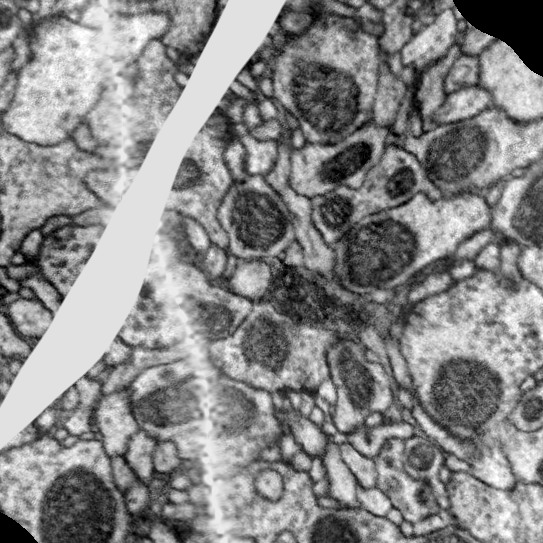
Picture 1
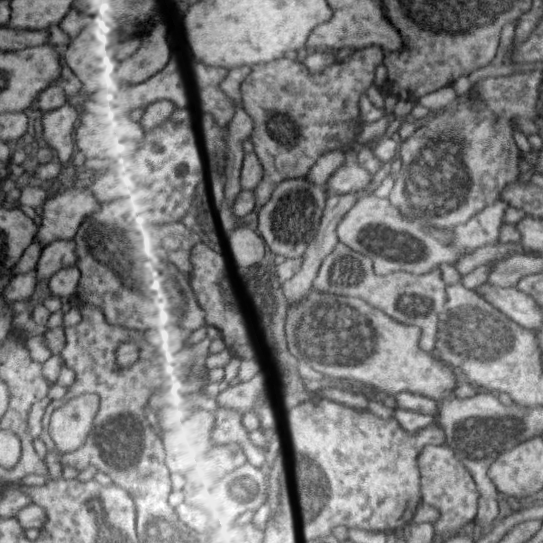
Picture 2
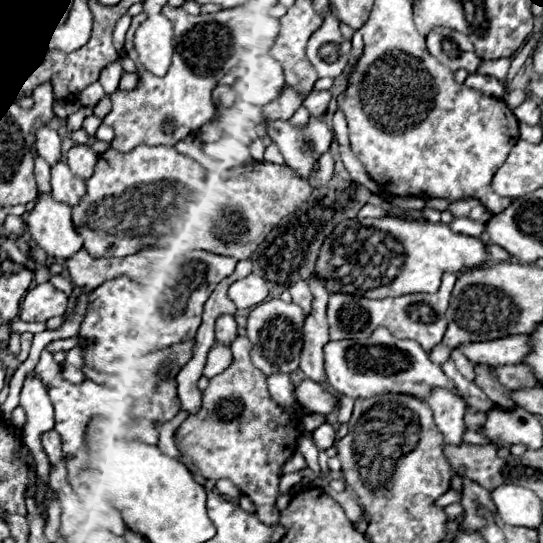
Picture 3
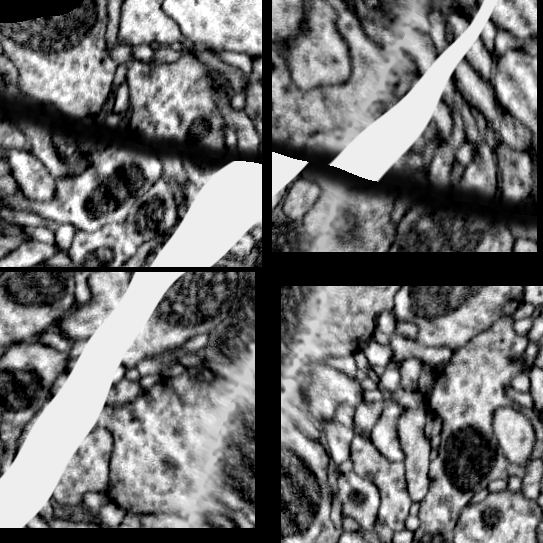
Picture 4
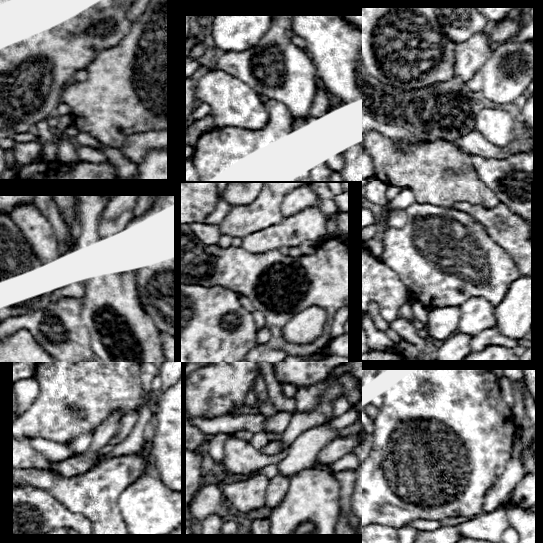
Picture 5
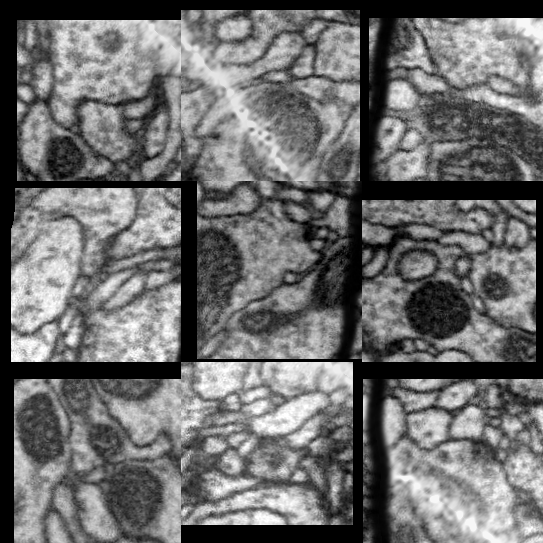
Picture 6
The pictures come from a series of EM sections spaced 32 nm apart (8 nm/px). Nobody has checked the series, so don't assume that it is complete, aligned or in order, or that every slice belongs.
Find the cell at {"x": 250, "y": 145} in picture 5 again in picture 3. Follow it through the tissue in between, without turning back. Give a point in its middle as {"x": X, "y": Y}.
{"x": 418, "y": 130}

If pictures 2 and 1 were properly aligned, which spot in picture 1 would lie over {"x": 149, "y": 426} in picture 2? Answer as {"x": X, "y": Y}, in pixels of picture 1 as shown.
{"x": 340, "y": 508}

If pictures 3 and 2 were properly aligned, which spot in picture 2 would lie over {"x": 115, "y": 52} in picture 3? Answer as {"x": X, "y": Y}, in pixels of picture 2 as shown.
{"x": 42, "y": 396}

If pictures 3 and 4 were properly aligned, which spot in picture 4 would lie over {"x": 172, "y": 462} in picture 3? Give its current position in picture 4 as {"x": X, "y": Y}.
{"x": 228, "y": 48}

